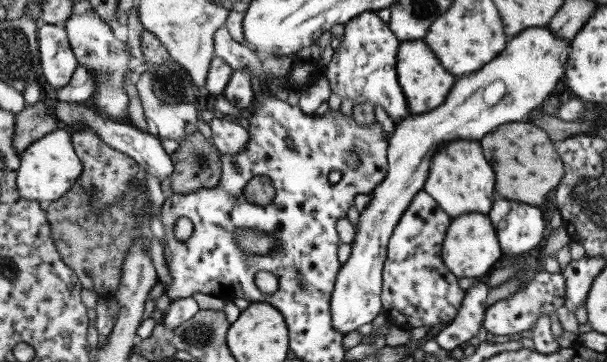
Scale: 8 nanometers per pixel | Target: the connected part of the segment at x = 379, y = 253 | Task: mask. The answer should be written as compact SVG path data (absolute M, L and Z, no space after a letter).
M547 26L528 27L521 30L517 35L509 37L505 47L495 58L483 65L483 68L456 78L441 105L422 114L409 113L405 119L395 123L391 135L387 138L387 169L384 178L370 191L368 204L365 210L359 213L359 221L354 227L355 235L350 243L349 256L344 263L340 264L334 279L329 300L331 325L334 330L345 335L349 331L355 331L359 325L370 323L379 312L382 312L380 293L386 245L403 211L407 209L415 193L422 189L434 151L444 143L458 139L480 140L486 133L504 123L526 121L528 113L535 110L555 89L557 82L562 80L566 57L570 50L569 45L570 42L552 34Z

